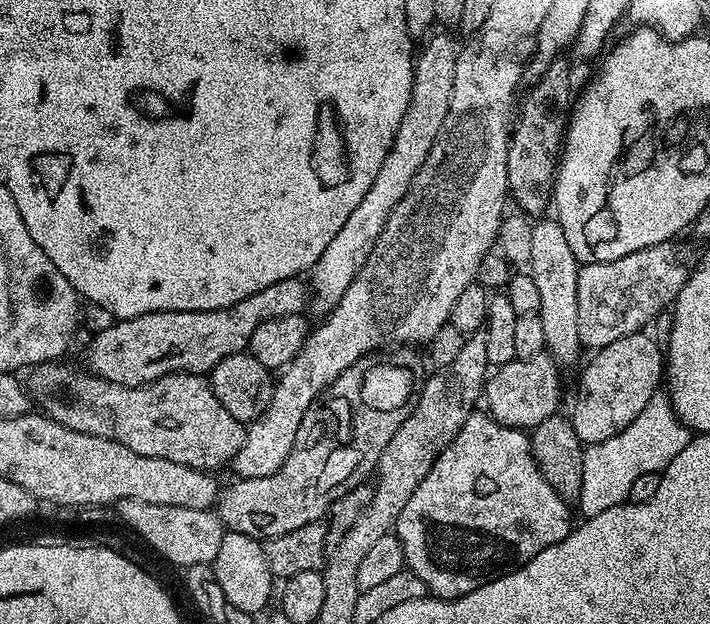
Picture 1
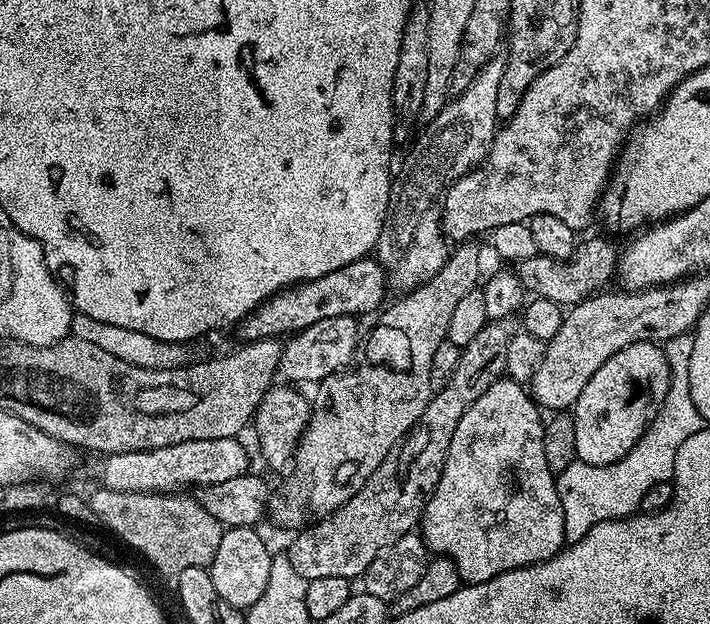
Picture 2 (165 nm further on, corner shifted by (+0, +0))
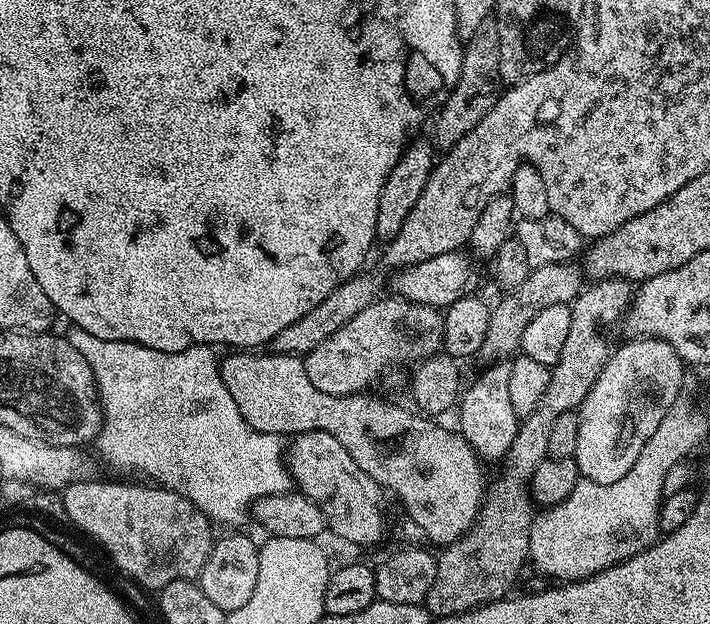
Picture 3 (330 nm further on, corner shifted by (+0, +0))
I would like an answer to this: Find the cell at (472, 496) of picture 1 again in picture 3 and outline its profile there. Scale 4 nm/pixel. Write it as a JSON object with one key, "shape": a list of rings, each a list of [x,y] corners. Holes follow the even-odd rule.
{"shape":[[[492,362],[472,385],[463,389],[458,401],[460,426],[458,432],[469,446],[475,450],[481,461],[499,461],[507,456],[514,442],[514,434],[518,427],[518,418],[514,414],[514,406],[510,406],[510,363]]]}

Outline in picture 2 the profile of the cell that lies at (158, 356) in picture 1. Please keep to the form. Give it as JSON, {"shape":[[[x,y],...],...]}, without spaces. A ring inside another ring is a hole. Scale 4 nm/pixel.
{"shape":[[[375,258],[355,260],[350,262],[350,266],[342,266],[342,270],[330,270],[330,274],[322,278],[305,280],[302,284],[274,293],[240,321],[239,339],[244,342],[275,340],[298,333],[306,326],[314,326],[314,322],[322,322],[322,318],[356,316],[360,312],[375,313],[385,303],[384,292],[386,293],[386,273]]]}

